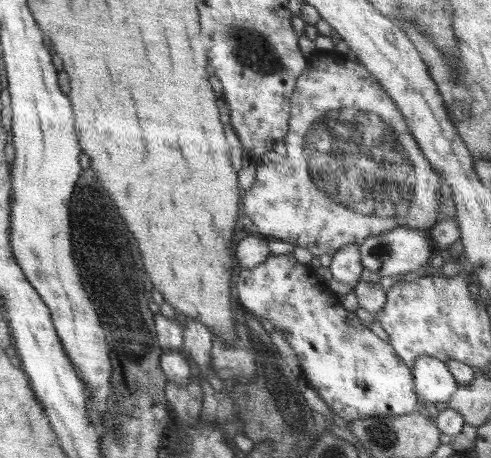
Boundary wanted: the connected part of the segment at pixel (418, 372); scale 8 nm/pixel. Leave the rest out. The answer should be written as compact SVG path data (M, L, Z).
M419 356L411 371L415 393L430 404L449 402L459 386L446 363L433 356Z

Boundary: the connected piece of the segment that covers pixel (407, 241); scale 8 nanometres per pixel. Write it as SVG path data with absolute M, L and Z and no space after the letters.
M398 227L377 236L366 238L359 245L359 254L364 268L377 272L380 276L399 276L400 278L415 277L421 274L432 253L436 252L431 240L424 236L424 230Z

